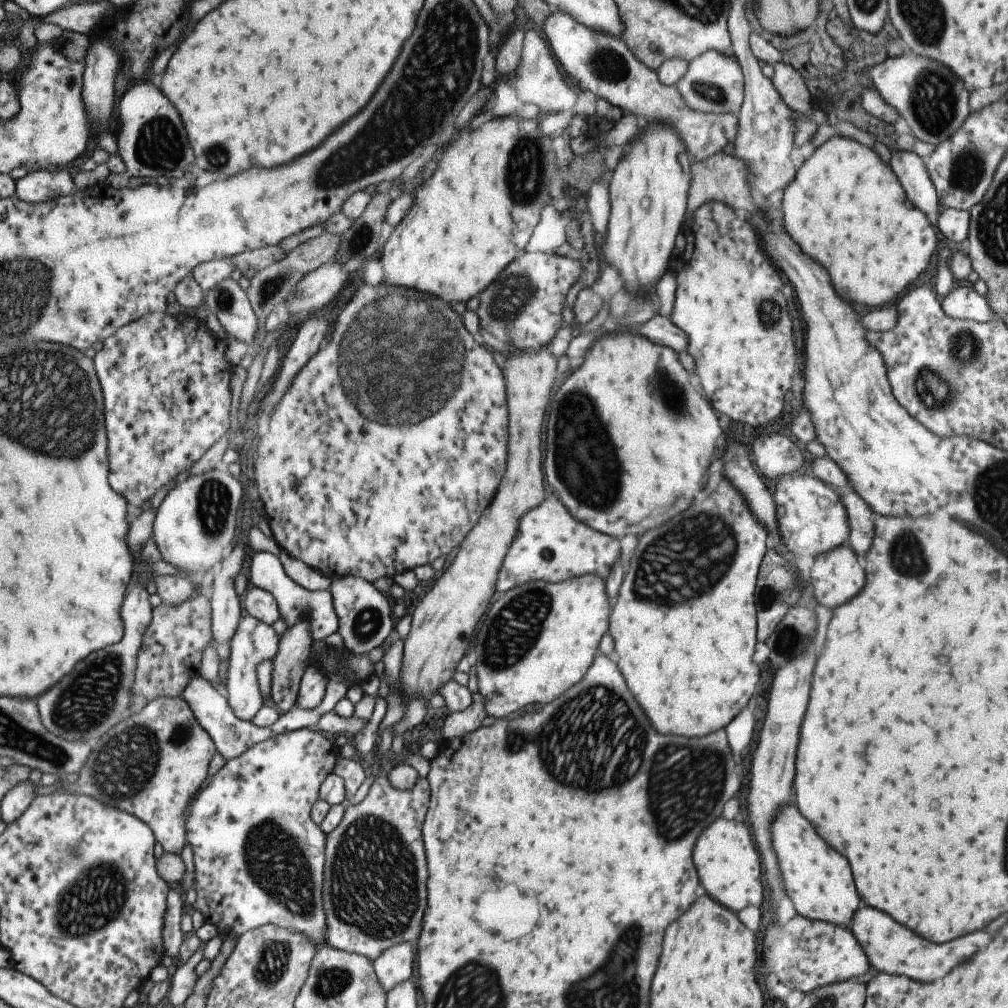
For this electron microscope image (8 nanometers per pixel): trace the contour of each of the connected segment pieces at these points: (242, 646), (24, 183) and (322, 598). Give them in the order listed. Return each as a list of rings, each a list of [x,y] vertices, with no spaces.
[[[251,615],[243,616],[239,619],[229,639],[228,667],[223,687],[227,704],[239,720],[250,721],[263,705],[259,686],[257,685],[257,677],[255,677],[255,666],[259,662],[263,662],[263,660],[272,661],[277,649],[277,638],[271,626],[259,622]]]
[[[64,170],[29,171],[14,182],[14,196],[29,202],[47,202],[75,192],[72,178]]]
[[[255,551],[255,554],[248,558],[244,571],[247,574],[249,582],[254,587],[266,590],[273,596],[279,616],[283,620],[286,630],[300,621],[306,621],[308,623],[308,636],[311,642],[322,642],[325,636],[336,632],[338,622],[328,589],[324,591],[305,590],[305,588],[299,586],[285,574],[282,564],[276,556],[265,551]]]

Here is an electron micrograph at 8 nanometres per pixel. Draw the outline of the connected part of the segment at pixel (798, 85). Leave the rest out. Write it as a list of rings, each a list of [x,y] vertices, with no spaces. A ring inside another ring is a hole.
[[[777,61],[771,66],[774,71],[771,83],[783,103],[797,114],[811,120],[815,125],[827,125],[825,113],[810,108],[809,94],[799,72],[783,62]]]

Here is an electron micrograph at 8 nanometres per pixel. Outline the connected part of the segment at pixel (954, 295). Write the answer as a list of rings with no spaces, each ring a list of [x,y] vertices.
[[[957,283],[941,300],[940,307],[952,319],[985,321],[987,301],[971,288],[970,283]]]

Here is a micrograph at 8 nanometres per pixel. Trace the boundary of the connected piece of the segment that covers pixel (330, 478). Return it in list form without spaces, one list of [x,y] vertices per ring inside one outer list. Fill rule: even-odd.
[[[361,281],[341,312],[332,315],[330,324],[333,325],[333,330],[321,342],[318,351],[292,378],[270,416],[267,434],[259,437],[259,442],[256,443],[257,450],[253,462],[254,482],[273,542],[291,558],[303,562],[327,578],[352,576],[372,584],[378,578],[392,577],[400,572],[412,571],[415,567],[429,564],[438,556],[443,554],[445,556],[455,546],[460,545],[495,494],[504,473],[508,439],[508,408],[504,380],[498,360],[483,344],[480,344],[477,337],[473,337],[463,327],[461,316],[453,312],[450,305],[439,297],[415,291],[413,288],[381,282],[376,286],[370,286]],[[393,422],[409,422],[409,424],[401,424],[401,428],[399,424],[381,426]]]

